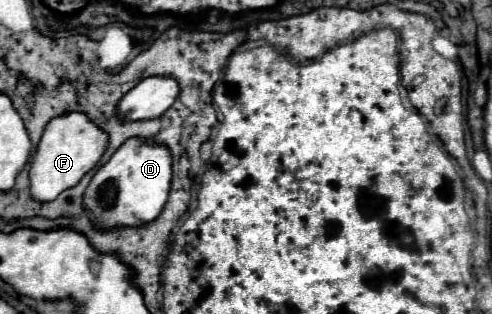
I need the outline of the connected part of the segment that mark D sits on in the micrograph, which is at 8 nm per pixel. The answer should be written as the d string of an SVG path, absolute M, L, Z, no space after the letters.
M142 137L126 139L114 155L104 163L92 177L86 193L84 205L92 211L94 223L98 227L120 227L120 225L142 225L154 221L170 191L172 181L172 153L166 145L148 141Z

